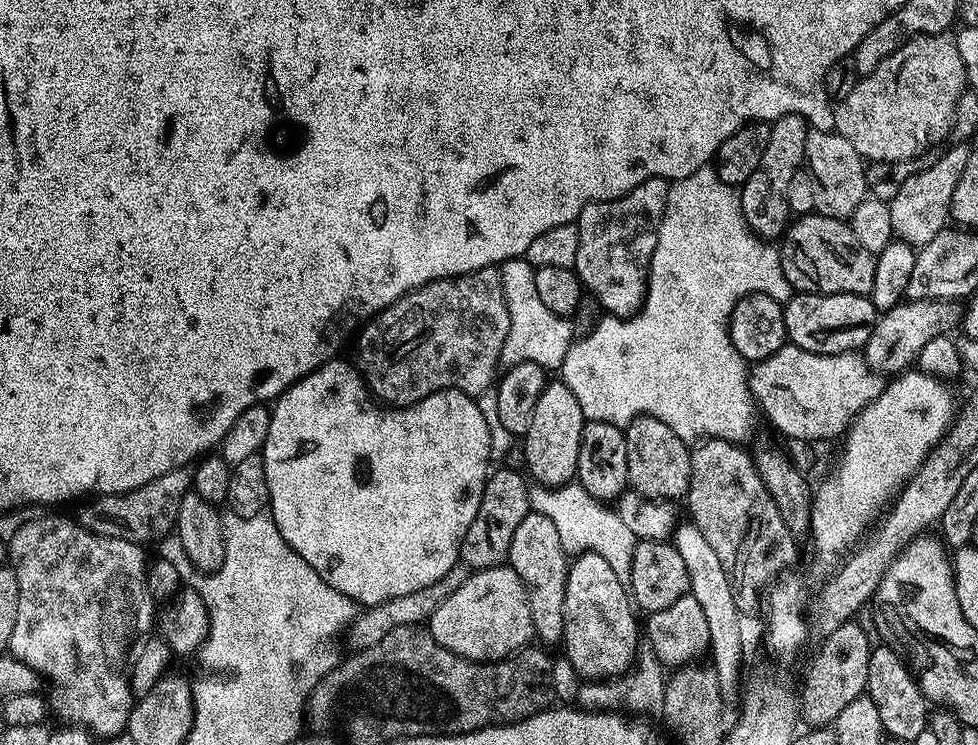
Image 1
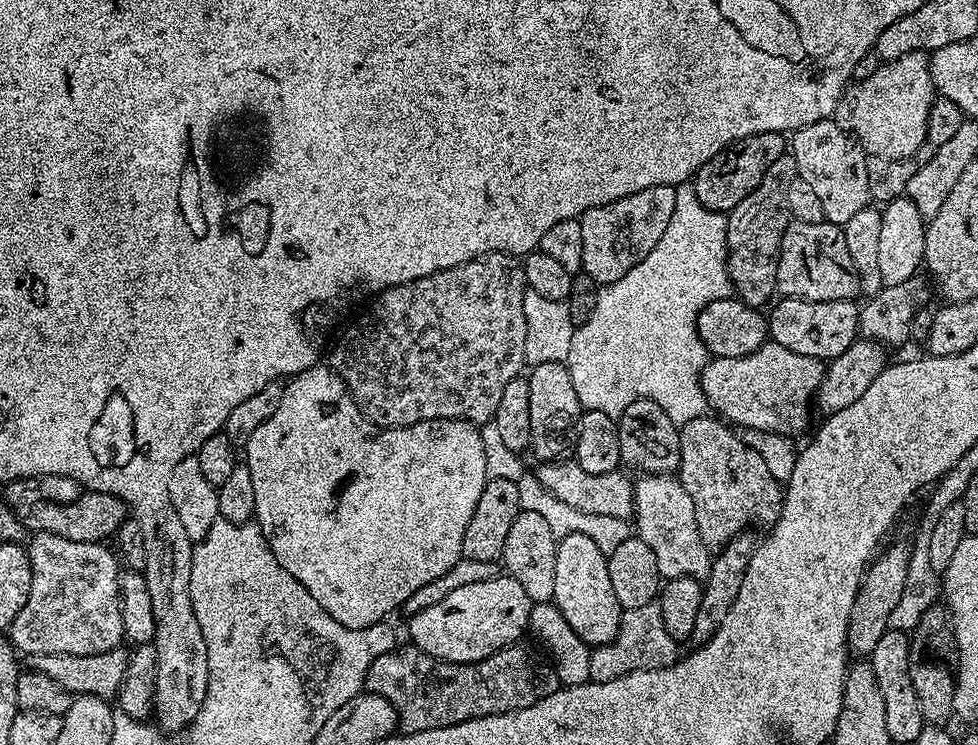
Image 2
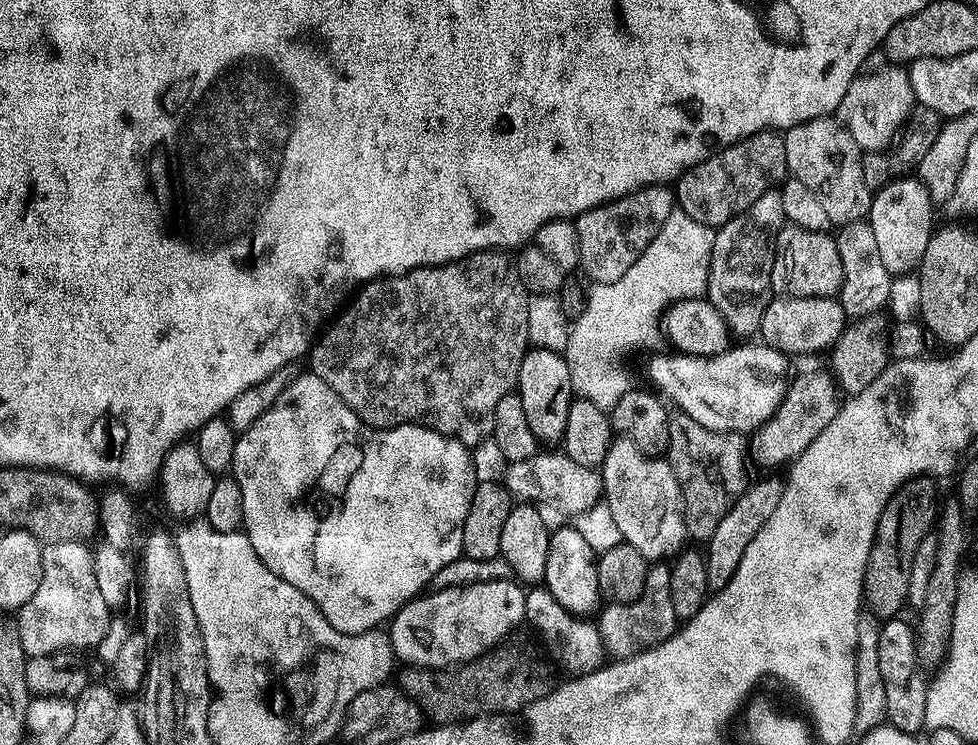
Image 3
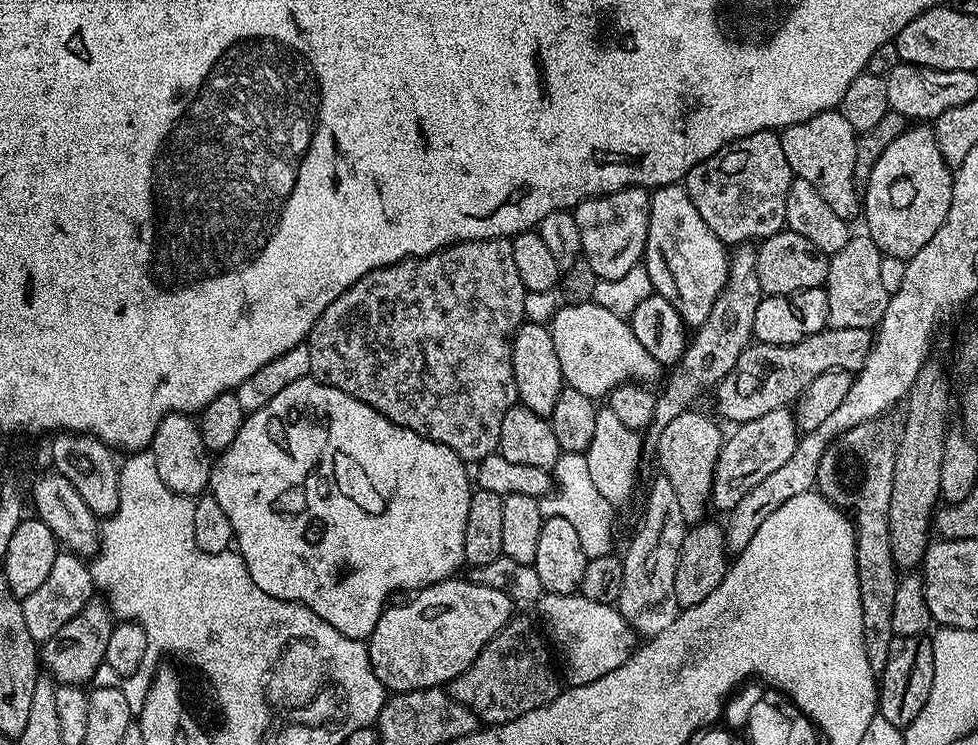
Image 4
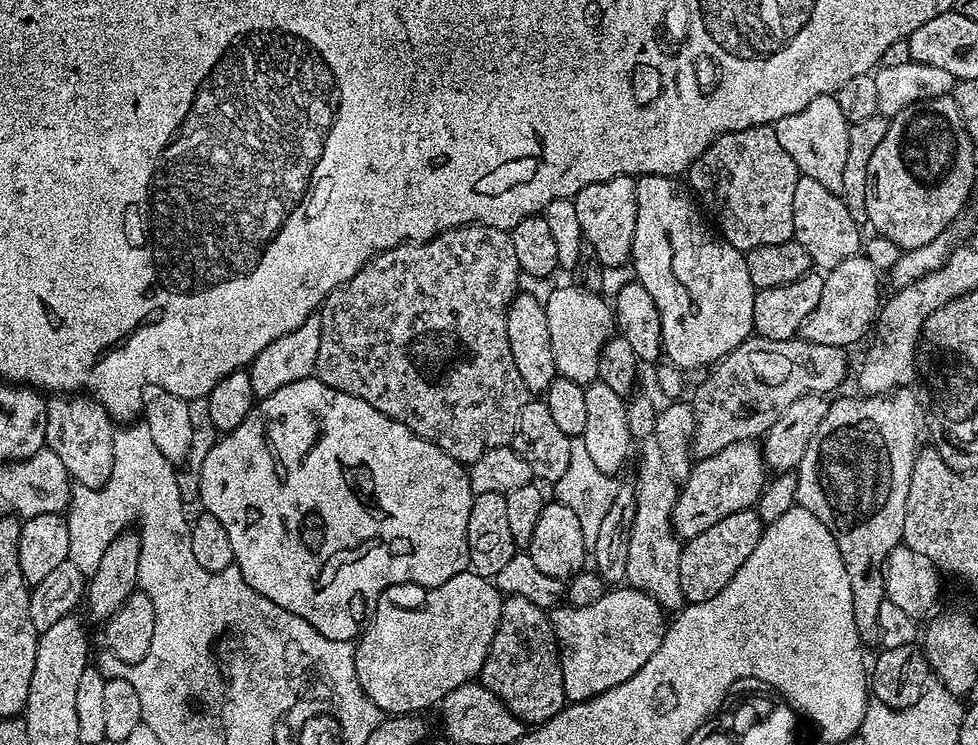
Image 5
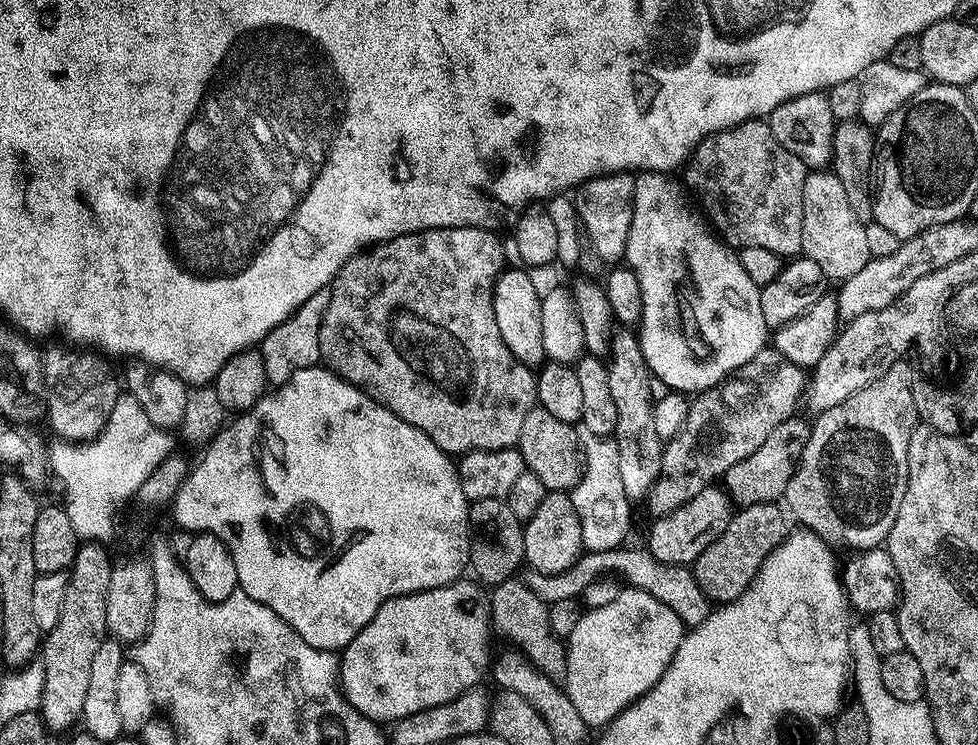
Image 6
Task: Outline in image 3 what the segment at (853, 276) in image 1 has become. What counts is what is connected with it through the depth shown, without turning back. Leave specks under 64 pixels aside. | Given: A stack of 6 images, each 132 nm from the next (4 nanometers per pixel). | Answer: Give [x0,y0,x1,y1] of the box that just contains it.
[771,224,844,297]

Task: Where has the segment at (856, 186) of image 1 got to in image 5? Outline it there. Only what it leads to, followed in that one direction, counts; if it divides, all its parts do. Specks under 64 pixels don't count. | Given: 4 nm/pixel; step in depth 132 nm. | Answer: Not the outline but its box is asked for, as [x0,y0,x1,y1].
[775,95,848,193]

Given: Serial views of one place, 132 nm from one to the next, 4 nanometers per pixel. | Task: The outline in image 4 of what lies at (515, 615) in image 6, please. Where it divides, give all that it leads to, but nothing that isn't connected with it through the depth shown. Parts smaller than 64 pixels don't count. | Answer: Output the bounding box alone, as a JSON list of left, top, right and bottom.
[447,620,562,726]

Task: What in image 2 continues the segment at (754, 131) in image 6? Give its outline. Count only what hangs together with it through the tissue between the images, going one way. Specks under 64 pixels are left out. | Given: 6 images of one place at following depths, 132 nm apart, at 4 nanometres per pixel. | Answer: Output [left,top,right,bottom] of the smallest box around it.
[690,132,786,213]

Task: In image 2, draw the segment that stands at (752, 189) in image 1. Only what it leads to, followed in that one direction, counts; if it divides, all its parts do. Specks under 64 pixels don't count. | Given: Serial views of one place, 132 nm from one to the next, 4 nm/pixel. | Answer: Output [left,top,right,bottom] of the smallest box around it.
[726,155,796,308]

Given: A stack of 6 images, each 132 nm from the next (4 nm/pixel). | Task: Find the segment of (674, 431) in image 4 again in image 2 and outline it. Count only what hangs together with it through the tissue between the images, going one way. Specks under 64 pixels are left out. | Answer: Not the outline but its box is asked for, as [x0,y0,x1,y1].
[678,414,784,550]

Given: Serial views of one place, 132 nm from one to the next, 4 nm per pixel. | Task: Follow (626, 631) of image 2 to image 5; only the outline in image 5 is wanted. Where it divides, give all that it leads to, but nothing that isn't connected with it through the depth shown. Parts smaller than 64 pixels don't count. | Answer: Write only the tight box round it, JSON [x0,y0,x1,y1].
[625,438,686,610]

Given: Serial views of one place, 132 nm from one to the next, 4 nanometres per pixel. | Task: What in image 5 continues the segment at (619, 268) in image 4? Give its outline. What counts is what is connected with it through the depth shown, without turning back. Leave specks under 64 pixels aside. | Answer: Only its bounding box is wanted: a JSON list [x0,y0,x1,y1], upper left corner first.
[574,176,638,268]

